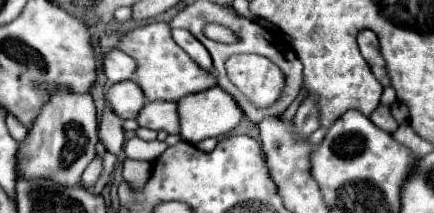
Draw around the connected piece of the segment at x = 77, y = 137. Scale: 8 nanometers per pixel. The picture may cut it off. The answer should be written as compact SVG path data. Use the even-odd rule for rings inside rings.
M57 86L41 106L41 112L27 136L19 142L17 174L23 180L47 178L63 186L75 186L75 182L81 180L83 170L95 158L95 144L97 118L93 98L89 94L77 94L65 86Z

